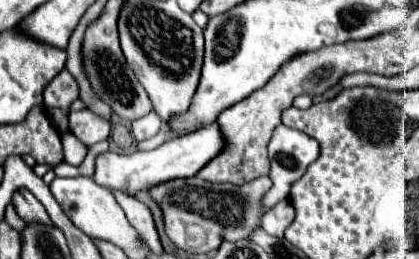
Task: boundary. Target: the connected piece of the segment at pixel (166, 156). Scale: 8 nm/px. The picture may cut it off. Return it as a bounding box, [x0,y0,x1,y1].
[94,122,226,194]

